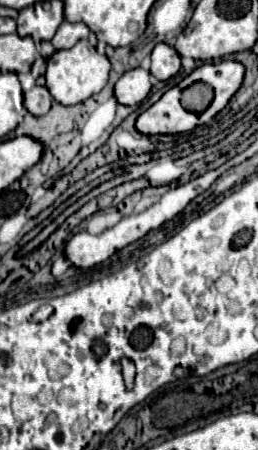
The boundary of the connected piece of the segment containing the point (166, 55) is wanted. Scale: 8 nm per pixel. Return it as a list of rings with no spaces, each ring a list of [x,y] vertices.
[[[167,43],[155,45],[155,49],[151,53],[151,73],[157,79],[167,81],[169,77],[177,75],[179,69],[181,69],[181,57],[179,57],[177,49]]]

